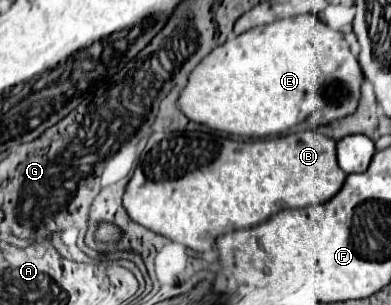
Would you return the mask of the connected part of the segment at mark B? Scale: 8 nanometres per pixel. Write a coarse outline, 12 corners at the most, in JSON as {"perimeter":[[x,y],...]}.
{"perimeter":[[152,133],[132,221],[202,253],[344,185],[336,141]]}

